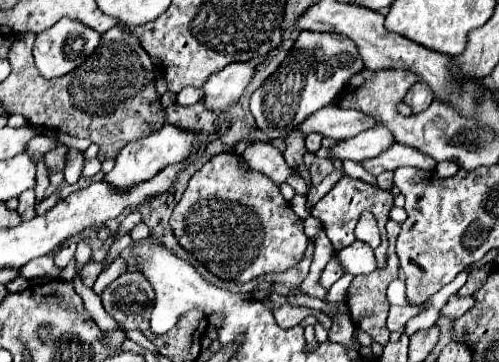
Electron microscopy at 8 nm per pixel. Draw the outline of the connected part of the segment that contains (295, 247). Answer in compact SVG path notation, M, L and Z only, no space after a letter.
M217 154L201 170L193 174L189 186L171 214L171 228L179 244L193 252L215 276L223 280L249 282L269 272L281 272L291 268L303 258L307 248L307 236L303 232L303 220L293 212L291 204L281 196L279 186L273 184L263 172L253 172L241 166L237 154Z

